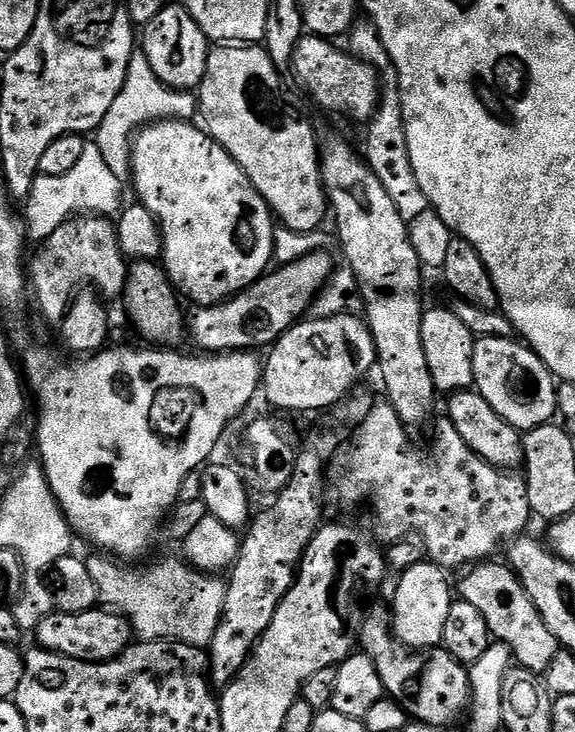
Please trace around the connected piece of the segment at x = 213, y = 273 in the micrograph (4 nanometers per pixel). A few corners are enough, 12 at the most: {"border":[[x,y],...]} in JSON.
{"border":[[203,127],[132,141],[162,267],[193,305],[269,271],[277,225]]}

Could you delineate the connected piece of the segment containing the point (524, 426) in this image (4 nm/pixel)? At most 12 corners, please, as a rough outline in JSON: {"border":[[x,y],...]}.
{"border":[[479,338],[474,388],[510,426],[557,415],[552,372],[527,344]]}

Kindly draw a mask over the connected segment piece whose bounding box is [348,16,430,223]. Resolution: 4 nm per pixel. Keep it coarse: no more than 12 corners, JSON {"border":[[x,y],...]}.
{"border":[[359,17],[349,51],[380,76],[364,157],[412,223],[430,205],[407,149],[397,68]]}

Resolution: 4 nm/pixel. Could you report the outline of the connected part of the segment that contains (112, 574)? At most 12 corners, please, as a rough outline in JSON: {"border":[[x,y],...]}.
{"border":[[183,559],[90,560],[141,641],[211,645],[228,585]]}

